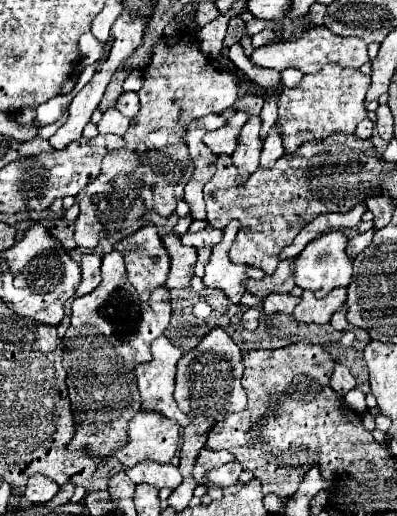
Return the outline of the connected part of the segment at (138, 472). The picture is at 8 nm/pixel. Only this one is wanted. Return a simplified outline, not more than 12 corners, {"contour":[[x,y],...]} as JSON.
{"contour":[[144,460],[128,470],[134,484],[176,488],[182,476],[172,464]]}

